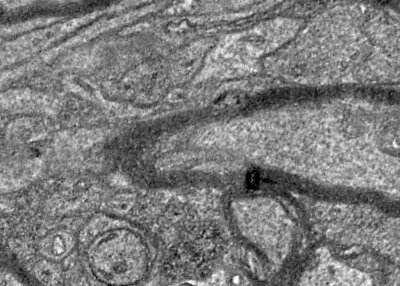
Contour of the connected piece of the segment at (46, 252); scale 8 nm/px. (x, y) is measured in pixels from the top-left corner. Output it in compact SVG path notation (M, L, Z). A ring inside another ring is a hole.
M59 227L37 239L36 255L39 258L61 262L76 247L77 233Z

